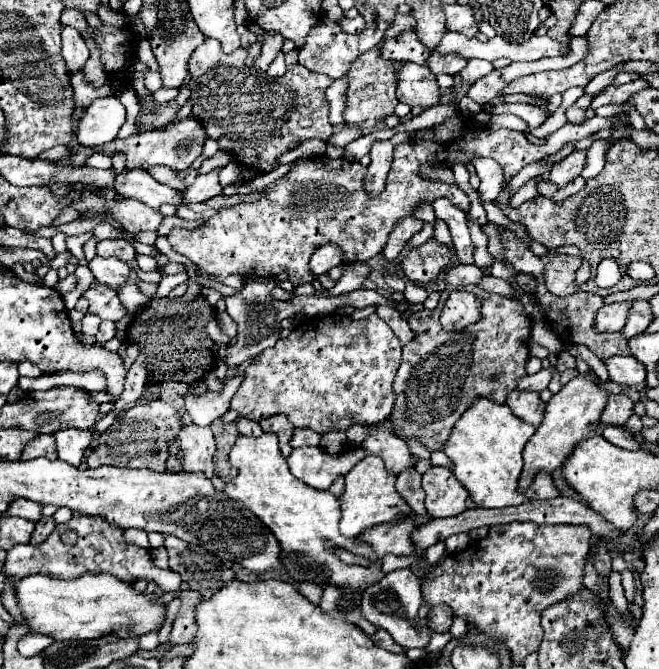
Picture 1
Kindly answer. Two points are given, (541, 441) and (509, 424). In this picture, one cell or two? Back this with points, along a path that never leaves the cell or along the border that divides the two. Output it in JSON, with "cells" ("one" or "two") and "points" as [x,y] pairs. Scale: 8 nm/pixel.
{"cells":"two","points":[[537,427],[536,433],[530,438],[522,452],[524,469],[519,479],[519,489],[521,491],[527,490],[541,471],[551,473]]}

